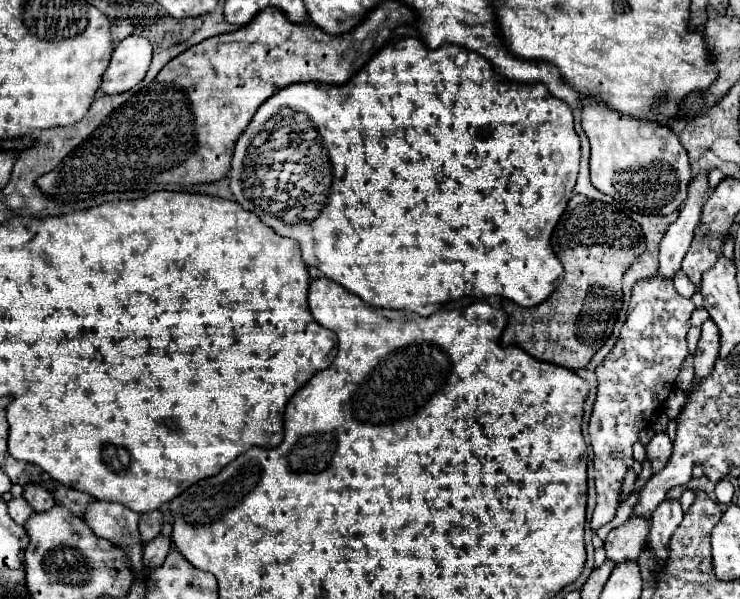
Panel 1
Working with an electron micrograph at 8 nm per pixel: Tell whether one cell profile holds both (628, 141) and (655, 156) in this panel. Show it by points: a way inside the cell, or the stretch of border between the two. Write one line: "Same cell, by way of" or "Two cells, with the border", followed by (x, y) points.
Same cell, by way of (641, 155)

